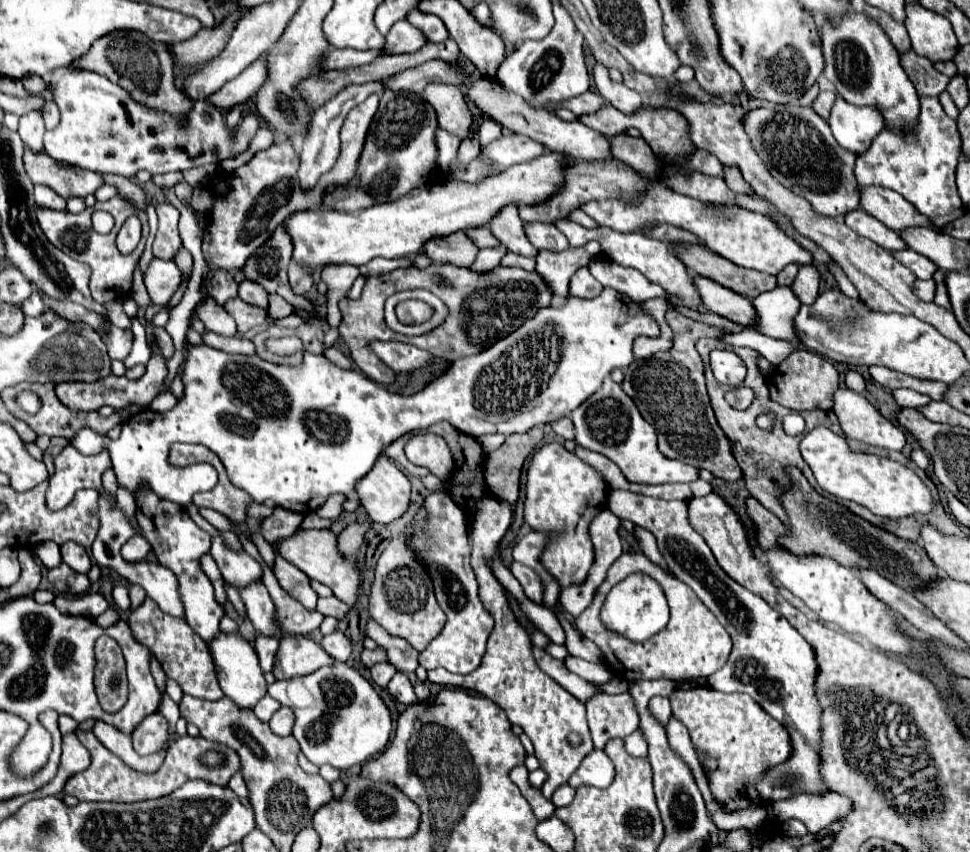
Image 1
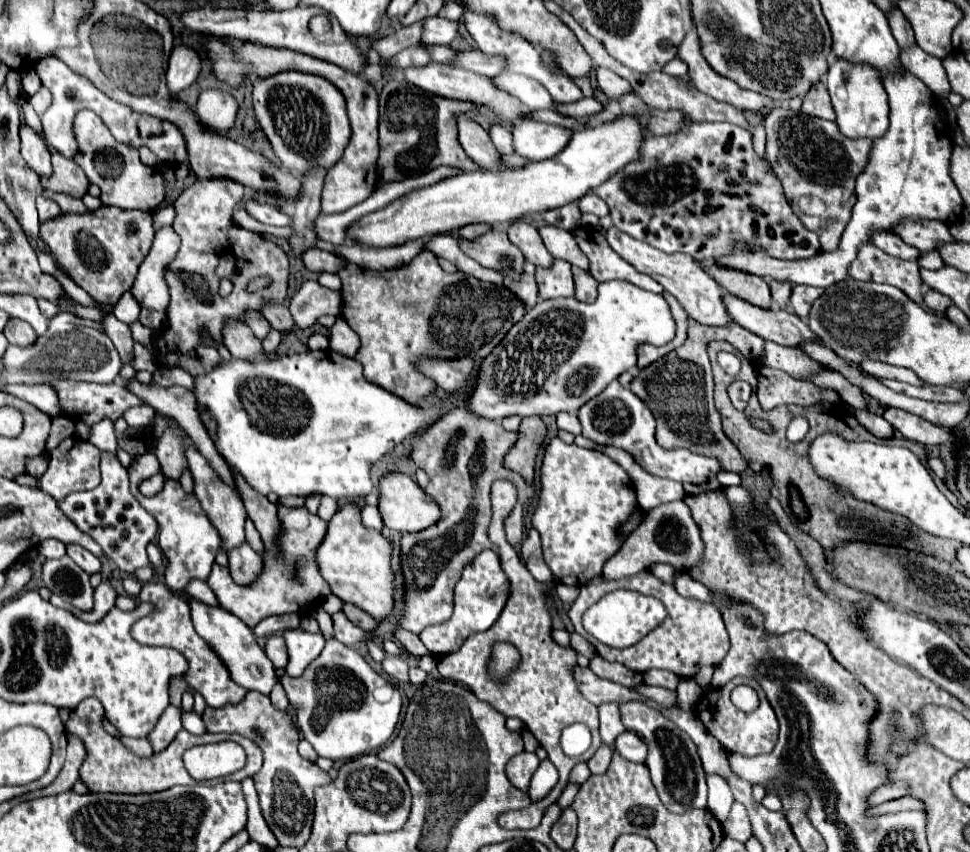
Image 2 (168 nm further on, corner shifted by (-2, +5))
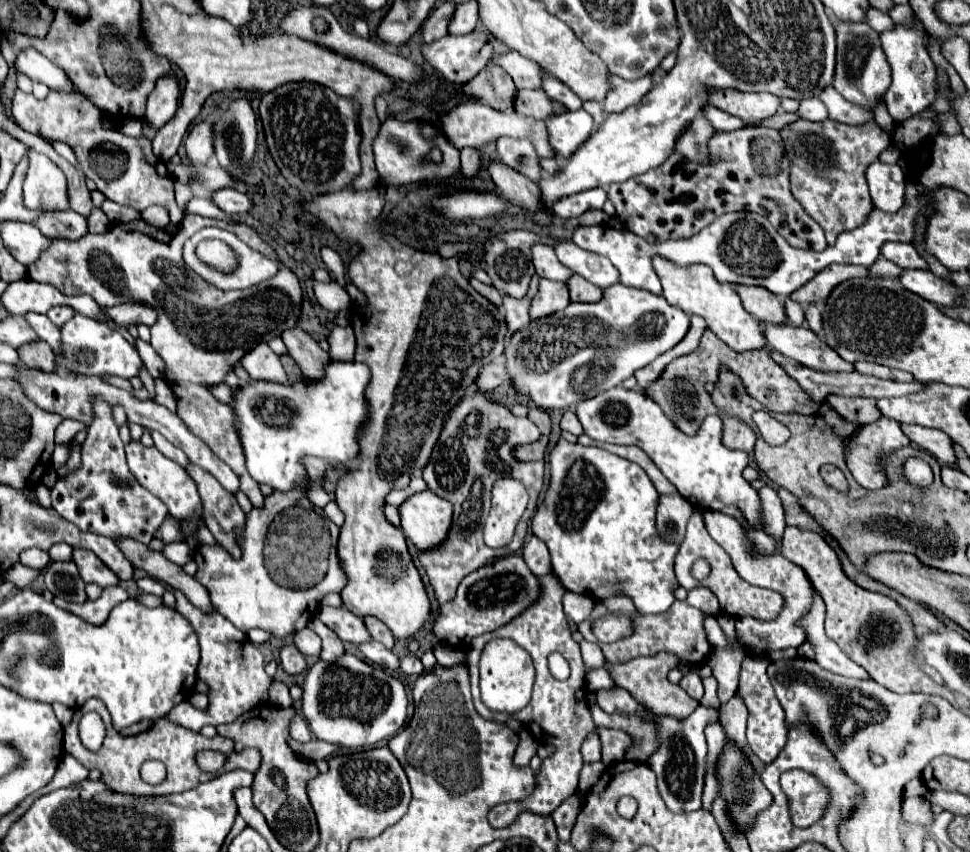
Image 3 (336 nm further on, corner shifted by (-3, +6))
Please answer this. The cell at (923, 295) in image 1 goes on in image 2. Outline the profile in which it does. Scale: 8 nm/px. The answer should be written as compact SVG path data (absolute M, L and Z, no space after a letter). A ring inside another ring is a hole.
M929 290L929 292L925 294L925 304L927 304L927 306L931 306L933 310L941 312L941 314L945 314L949 306L953 306L953 302L951 302L949 298L945 298L943 294L935 294L933 290Z

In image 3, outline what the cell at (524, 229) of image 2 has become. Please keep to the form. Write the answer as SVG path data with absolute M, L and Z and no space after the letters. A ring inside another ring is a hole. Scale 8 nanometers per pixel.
M534 245L532 249L532 263L536 267L536 273L544 279L552 279L552 281L568 281L568 277L572 275L570 269L566 269L566 265L562 265L554 253L554 249L550 245Z

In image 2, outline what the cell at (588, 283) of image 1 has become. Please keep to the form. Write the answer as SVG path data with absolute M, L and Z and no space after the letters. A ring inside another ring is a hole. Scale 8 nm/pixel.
M573 266L573 280L575 280L575 298L581 302L595 302L599 282L585 270L577 270Z

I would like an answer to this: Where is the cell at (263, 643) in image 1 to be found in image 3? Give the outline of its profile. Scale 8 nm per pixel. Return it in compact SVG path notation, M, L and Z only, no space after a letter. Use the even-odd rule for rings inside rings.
M288 643L280 649L280 665L284 667L286 673L298 675L306 669L306 657L292 643Z

